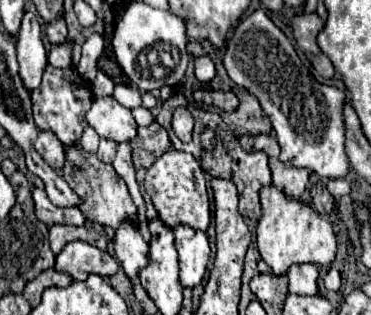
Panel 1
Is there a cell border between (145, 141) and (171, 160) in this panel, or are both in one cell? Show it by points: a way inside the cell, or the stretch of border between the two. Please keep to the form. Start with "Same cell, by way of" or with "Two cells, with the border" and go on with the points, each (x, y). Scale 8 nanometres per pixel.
Two cells, with the border (158, 218), (158, 212), (144, 187), (145, 172), (152, 166), (152, 163), (162, 157), (166, 151), (173, 148)

